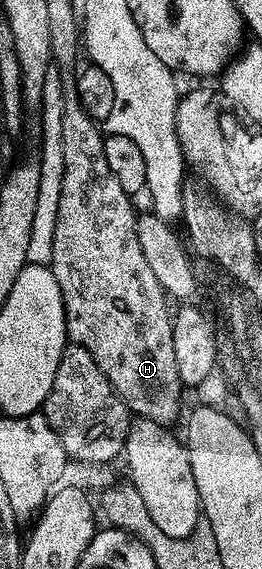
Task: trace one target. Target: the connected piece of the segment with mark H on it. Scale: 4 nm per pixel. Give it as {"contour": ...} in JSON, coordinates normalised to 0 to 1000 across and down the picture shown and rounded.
{"contour":[[[294,144],[248,148],[244,209],[237,216],[244,262],[240,336],[229,374],[214,388],[214,431],[191,469],[229,501],[252,538],[252,587],[286,610],[317,610],[382,641],[397,663],[477,705],[500,731],[584,743],[664,747],[695,722],[702,675],[672,641],[664,561],[641,520],[622,511],[580,466],[550,459],[527,415],[531,373],[511,371],[500,344],[473,339],[427,297],[412,297],[405,248],[385,221],[298,176]]]}

